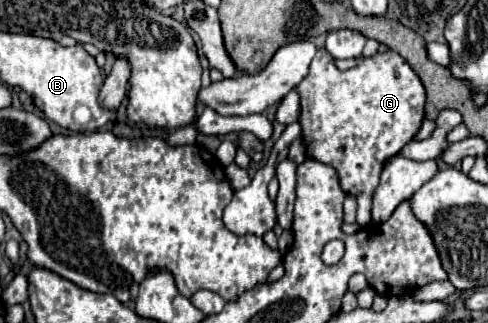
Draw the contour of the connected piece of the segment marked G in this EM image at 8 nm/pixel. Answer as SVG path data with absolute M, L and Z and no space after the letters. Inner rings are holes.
M318 49L310 65L308 77L300 85L296 85L296 91L300 93L300 105L302 105L298 123L302 127L302 143L306 147L306 157L336 169L342 191L356 197L358 201L356 223L360 227L368 225L372 211L372 197L378 187L380 173L386 161L398 155L422 125L426 89L420 77L396 51L376 53L374 57L366 57L362 65L352 67L348 71L340 71L334 65L334 57L326 49Z

